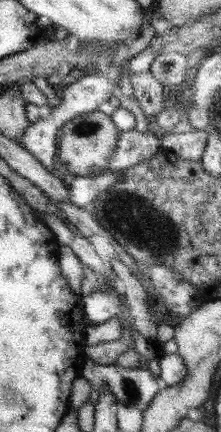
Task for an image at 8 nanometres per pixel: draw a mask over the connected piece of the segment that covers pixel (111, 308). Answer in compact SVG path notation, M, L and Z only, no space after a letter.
M106 287L105 291L95 290L88 295L80 296L82 299L82 310L89 326L99 325L110 317L118 316L119 298L115 290Z

